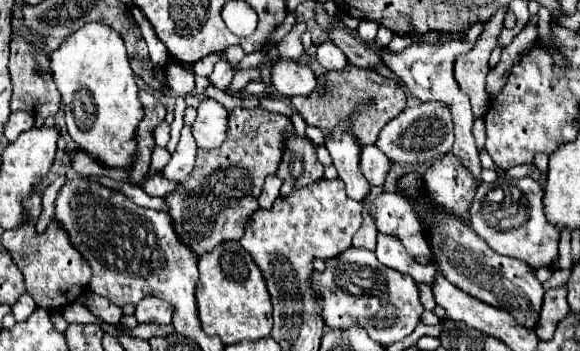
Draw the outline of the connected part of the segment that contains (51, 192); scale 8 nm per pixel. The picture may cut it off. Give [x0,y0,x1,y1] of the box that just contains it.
[37,176,67,234]

